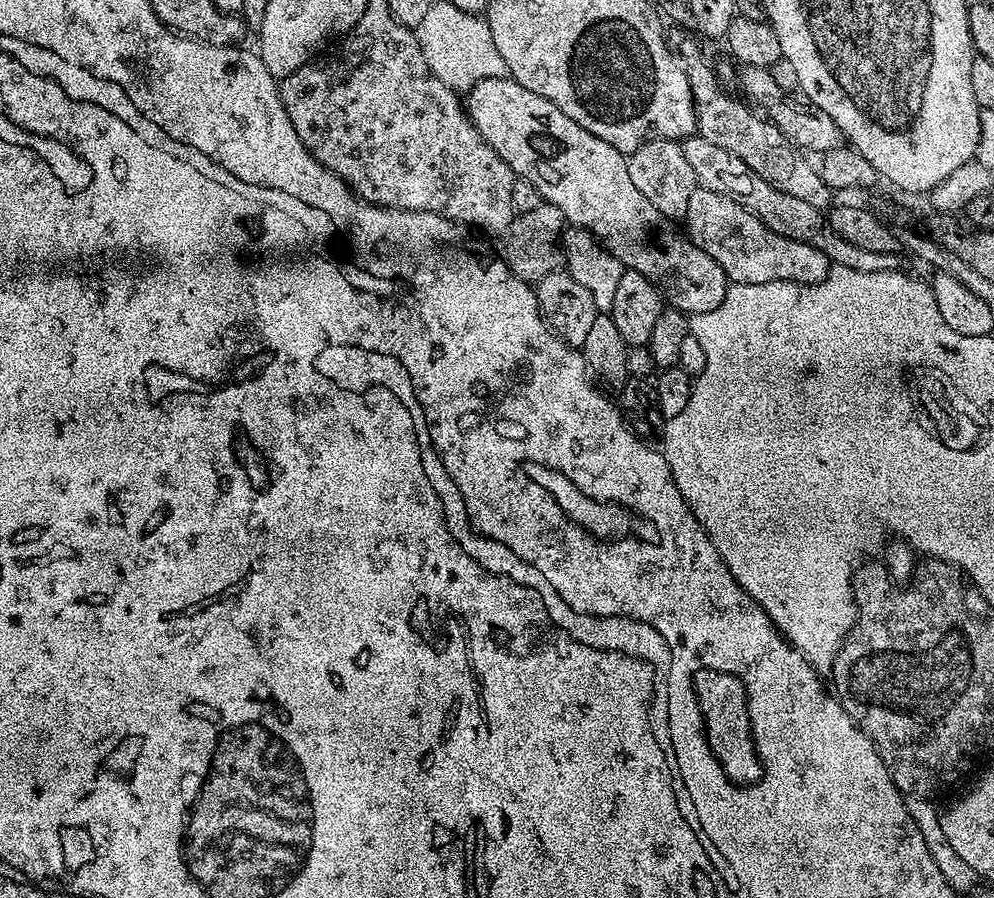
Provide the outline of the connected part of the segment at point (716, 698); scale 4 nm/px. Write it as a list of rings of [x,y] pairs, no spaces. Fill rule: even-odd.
[[[703,668],[696,672],[693,684],[704,718],[705,735],[716,760],[733,783],[756,783],[763,772],[763,763],[756,754],[756,745],[749,726],[748,698],[741,680],[732,674]]]

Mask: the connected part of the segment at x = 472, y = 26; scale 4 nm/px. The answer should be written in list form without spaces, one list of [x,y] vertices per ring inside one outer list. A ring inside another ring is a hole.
[[[437,2],[414,31],[430,70],[451,88],[470,90],[480,80],[503,80],[508,76],[508,67],[502,62],[502,54],[498,54],[498,46],[494,46],[487,19],[475,12],[458,10],[451,2]]]

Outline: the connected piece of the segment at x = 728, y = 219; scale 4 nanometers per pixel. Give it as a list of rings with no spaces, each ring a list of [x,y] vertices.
[[[698,186],[694,194],[690,194],[682,224],[692,244],[705,254],[710,254],[710,258],[722,266],[733,284],[787,280],[799,284],[817,284],[825,280],[830,267],[822,250],[814,250],[814,246],[806,246],[806,242],[794,242],[794,238],[774,234],[774,230],[770,230],[770,226],[763,224],[753,212],[722,194],[714,194],[714,190]]]

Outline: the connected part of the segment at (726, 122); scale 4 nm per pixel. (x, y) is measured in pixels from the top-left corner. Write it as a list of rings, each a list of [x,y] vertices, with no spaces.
[[[673,27],[667,33],[667,38],[684,65],[686,82],[690,82],[698,135],[706,138],[706,142],[714,142],[714,146],[722,146],[722,150],[730,150],[730,154],[738,154],[738,158],[742,158],[742,162],[746,162],[746,166],[750,166],[750,170],[754,170],[758,178],[766,178],[766,182],[770,182],[774,190],[782,190],[782,194],[791,194],[793,198],[805,200],[815,208],[831,209],[834,204],[834,189],[826,186],[817,165],[811,164],[808,161],[811,159],[788,141],[782,130],[778,130],[778,126],[774,126],[771,120],[757,114],[743,99],[735,100],[720,85],[720,80],[711,66],[700,57],[700,48],[692,41],[695,39],[685,29]]]

